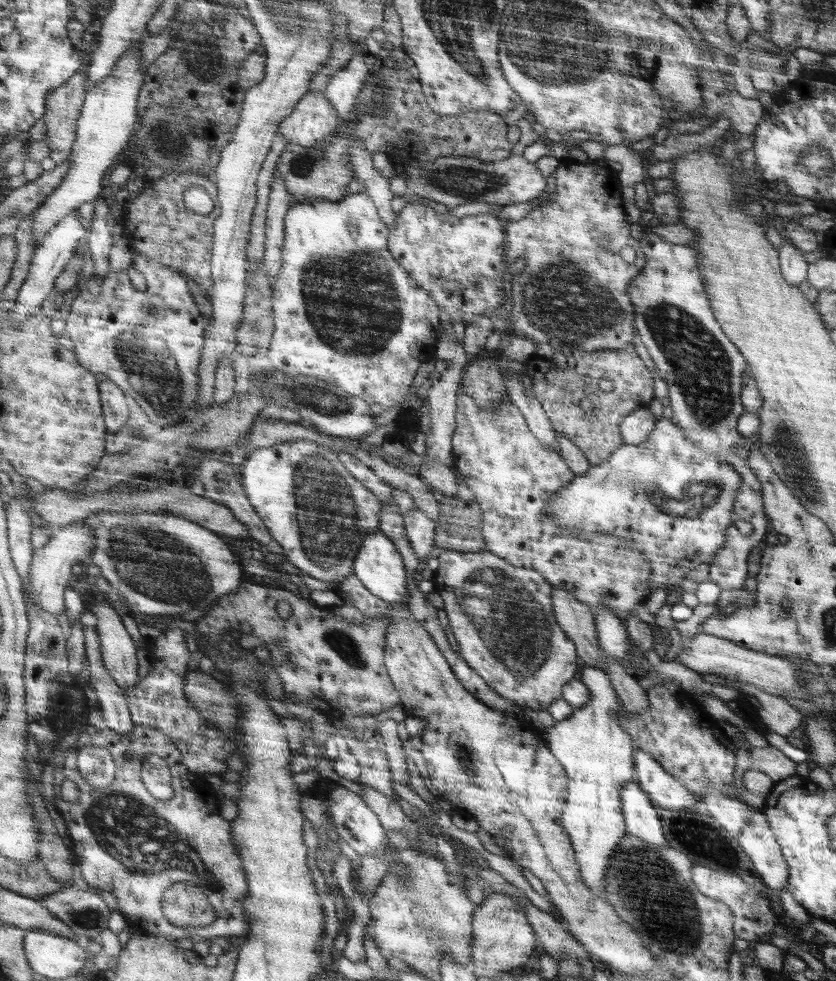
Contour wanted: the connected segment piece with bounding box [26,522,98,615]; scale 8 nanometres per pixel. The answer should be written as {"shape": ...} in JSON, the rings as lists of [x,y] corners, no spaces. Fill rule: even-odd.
{"shape":[[[78,522],[65,527],[61,526],[58,535],[51,538],[46,546],[36,550],[34,562],[32,562],[32,585],[26,586],[26,599],[37,600],[52,614],[64,614],[67,610],[66,600],[64,600],[66,592],[64,591],[73,583],[74,567],[80,563],[90,563],[90,558],[94,556],[96,548],[98,548],[96,529],[92,525]]]}

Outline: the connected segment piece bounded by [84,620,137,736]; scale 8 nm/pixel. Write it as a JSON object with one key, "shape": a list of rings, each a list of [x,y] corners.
{"shape":[[[93,620],[85,622],[84,634],[86,636],[87,664],[88,670],[90,670],[89,682],[98,696],[104,719],[109,728],[121,736],[133,734],[137,725],[133,720],[127,693],[105,668],[100,634]]]}

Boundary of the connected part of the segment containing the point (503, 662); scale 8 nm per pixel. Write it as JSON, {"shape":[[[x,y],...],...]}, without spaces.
{"shape":[[[444,550],[437,558],[439,567],[434,571],[433,584],[435,585],[435,591],[442,596],[444,601],[443,610],[448,615],[450,629],[452,629],[452,633],[454,633],[460,647],[459,656],[486,681],[486,684],[489,684],[504,698],[514,701],[517,705],[532,708],[532,710],[548,710],[548,707],[563,695],[562,688],[571,682],[572,678],[576,676],[576,672],[580,672],[580,666],[576,662],[578,656],[576,656],[575,642],[564,633],[564,630],[558,624],[558,619],[555,617],[554,586],[541,573],[536,572],[536,569],[512,565],[503,557],[496,556],[496,553],[486,550],[478,552]]]}

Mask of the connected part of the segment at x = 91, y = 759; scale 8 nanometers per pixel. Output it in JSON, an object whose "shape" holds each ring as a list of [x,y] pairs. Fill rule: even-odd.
{"shape":[[[90,745],[80,749],[79,770],[96,788],[112,786],[117,778],[118,765],[106,747]]]}

